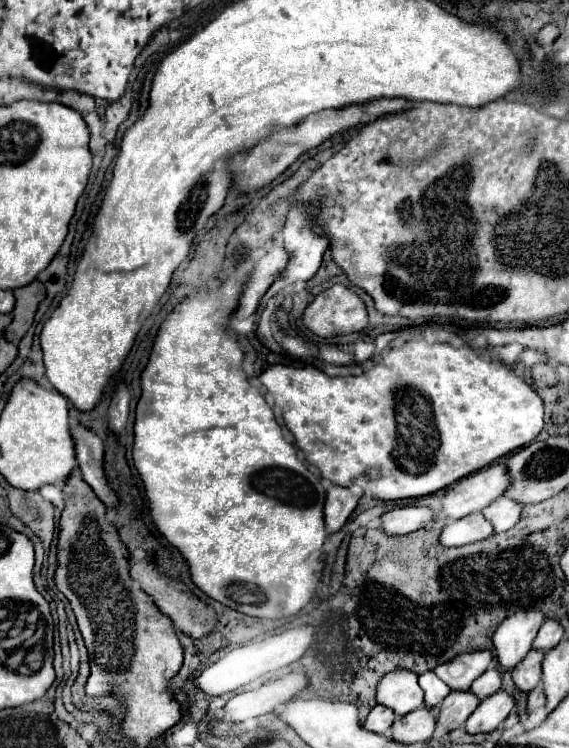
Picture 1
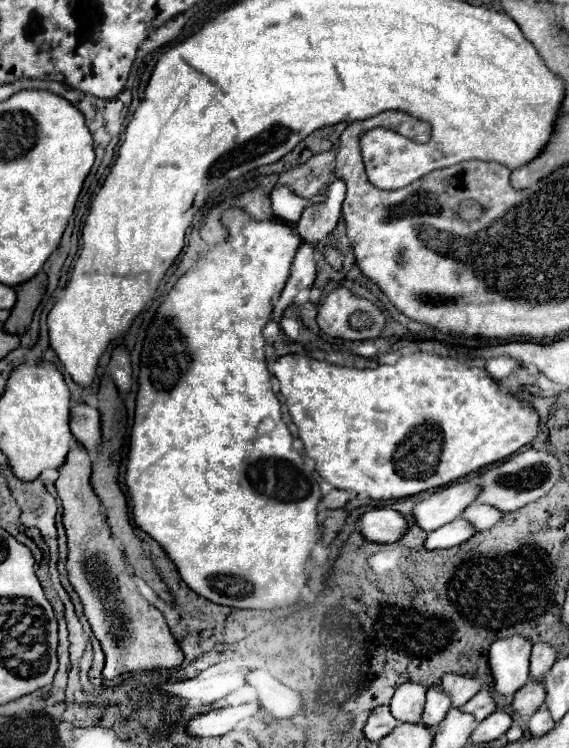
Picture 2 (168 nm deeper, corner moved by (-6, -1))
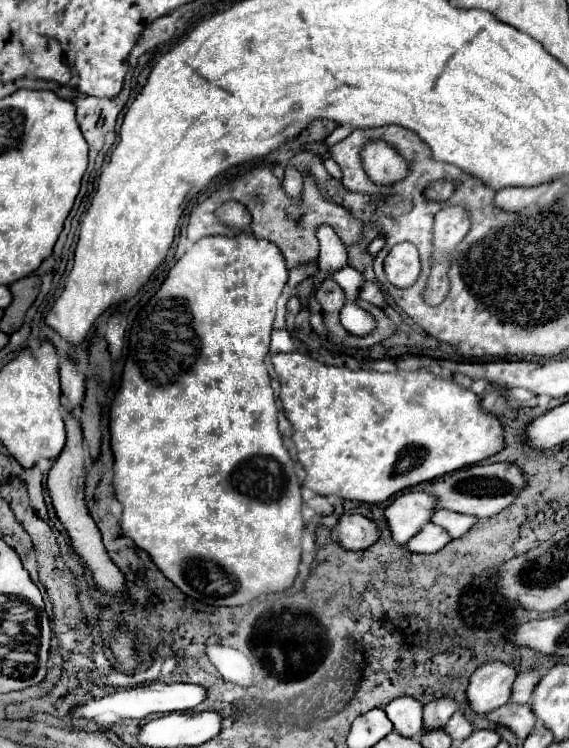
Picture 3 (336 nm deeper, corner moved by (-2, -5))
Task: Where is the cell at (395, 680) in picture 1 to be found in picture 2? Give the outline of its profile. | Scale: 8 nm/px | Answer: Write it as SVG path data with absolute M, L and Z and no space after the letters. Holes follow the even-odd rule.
M406 682L406 684L398 686L392 696L392 702L390 702L392 716L400 722L418 724L422 720L424 696L426 696L426 688L420 684Z

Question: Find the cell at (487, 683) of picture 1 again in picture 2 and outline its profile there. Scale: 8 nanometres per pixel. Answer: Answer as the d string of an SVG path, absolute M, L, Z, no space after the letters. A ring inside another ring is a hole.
M480 690L472 700L468 700L468 702L462 706L462 712L472 714L478 722L482 722L484 718L488 718L494 710L496 710L496 704L494 704L492 694L490 694L488 690Z

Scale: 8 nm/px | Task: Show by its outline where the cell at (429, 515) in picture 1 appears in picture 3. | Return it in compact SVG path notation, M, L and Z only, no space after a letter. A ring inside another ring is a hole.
M344 514L338 520L334 530L338 534L338 542L346 550L366 550L380 540L378 524L366 516L360 516L360 514L354 514L354 516Z

